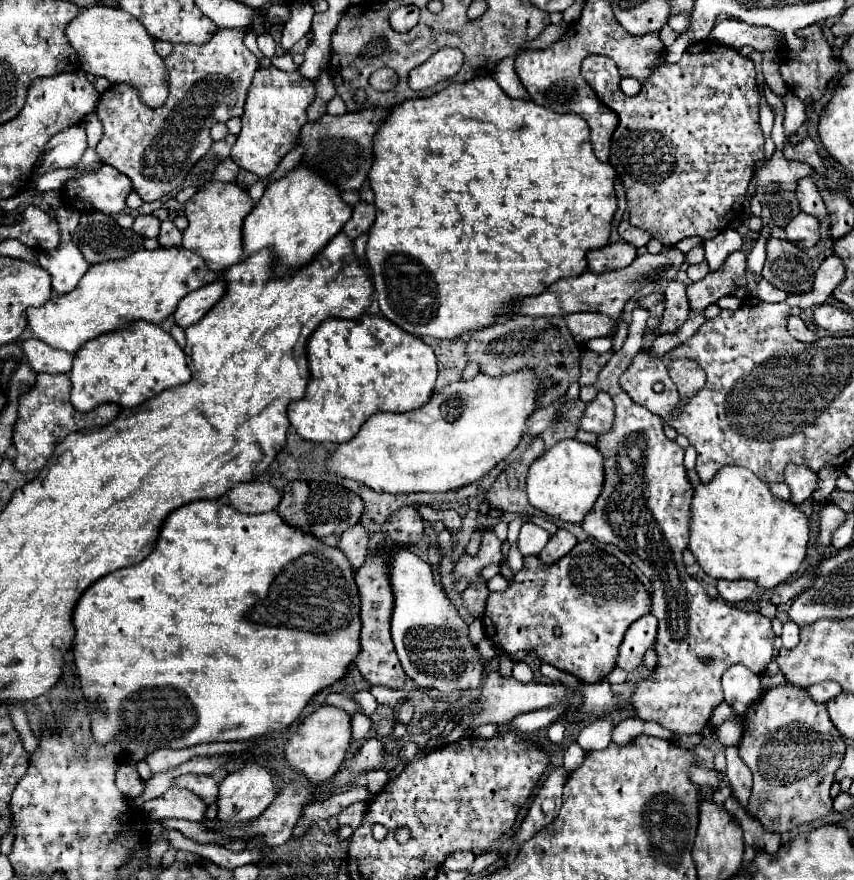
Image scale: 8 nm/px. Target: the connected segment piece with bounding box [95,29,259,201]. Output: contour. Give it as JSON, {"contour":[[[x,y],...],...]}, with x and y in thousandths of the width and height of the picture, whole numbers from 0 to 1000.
{"contour":[[[256,33],[247,47],[238,51],[228,49],[207,49],[203,58],[191,67],[196,78],[196,94],[198,94],[198,110],[196,115],[177,124],[163,113],[163,103],[153,99],[153,94],[130,97],[118,110],[111,122],[111,128],[116,131],[123,149],[114,165],[114,176],[121,185],[137,190],[142,197],[146,197],[156,206],[156,215],[165,222],[167,228],[181,228],[191,222],[198,222],[203,215],[207,215],[219,197],[226,192],[226,188],[240,178],[240,174],[247,169],[247,153],[245,147],[254,138],[268,138],[270,133],[285,131],[285,119],[289,110],[289,101],[294,97],[294,90],[301,81],[301,65],[294,60],[285,49],[287,33]]]}

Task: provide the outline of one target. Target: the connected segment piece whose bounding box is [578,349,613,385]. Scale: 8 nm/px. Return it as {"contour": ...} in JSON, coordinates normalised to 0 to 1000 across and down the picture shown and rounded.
{"contour":[[[690,397],[683,399],[683,405],[679,410],[679,428],[677,434],[683,438],[694,438],[699,433],[699,426],[701,422],[708,417],[708,413],[715,408],[718,399],[711,399],[711,401],[694,401]]]}

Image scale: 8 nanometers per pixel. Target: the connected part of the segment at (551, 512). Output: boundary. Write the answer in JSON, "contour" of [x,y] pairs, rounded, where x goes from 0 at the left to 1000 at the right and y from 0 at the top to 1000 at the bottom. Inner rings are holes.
{"contour":[[[662,499],[622,526],[617,538],[619,572],[638,585],[666,594],[680,594],[706,553],[706,517],[687,503]]]}

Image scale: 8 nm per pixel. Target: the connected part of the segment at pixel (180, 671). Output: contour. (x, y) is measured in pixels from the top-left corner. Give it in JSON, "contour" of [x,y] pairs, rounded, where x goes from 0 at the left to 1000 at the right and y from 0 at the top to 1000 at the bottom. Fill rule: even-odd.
{"contour":[[[226,569],[224,574],[214,574],[196,585],[186,603],[186,613],[167,640],[118,656],[93,678],[85,692],[85,715],[88,726],[83,740],[88,747],[88,765],[95,778],[95,790],[107,806],[107,833],[111,842],[139,842],[156,865],[165,865],[191,849],[217,851],[249,842],[287,842],[338,826],[369,788],[390,778],[406,765],[406,758],[420,742],[423,706],[413,647],[397,624],[383,622],[350,601],[341,601],[322,581],[287,585],[266,572],[256,574],[254,569]]]}

